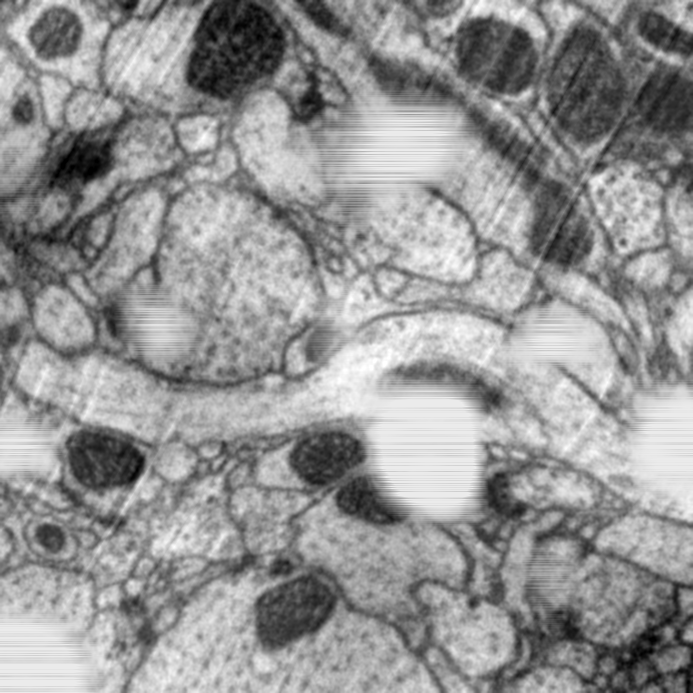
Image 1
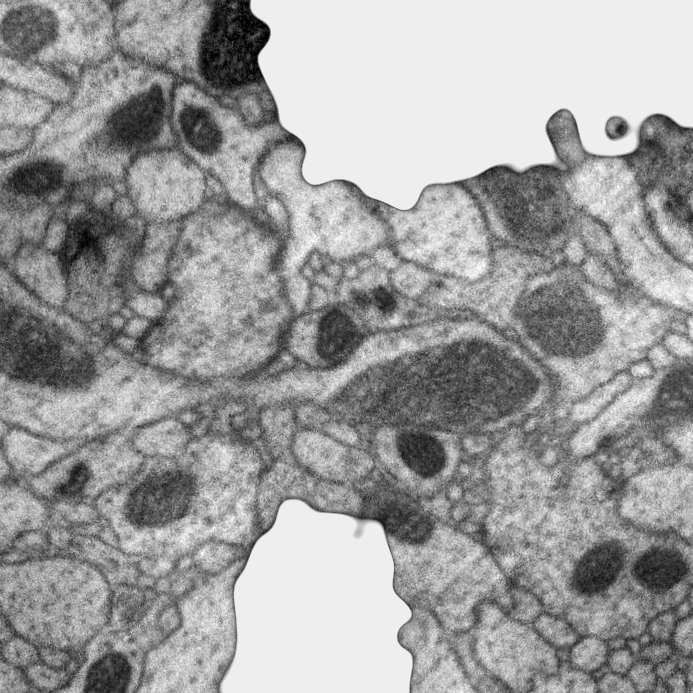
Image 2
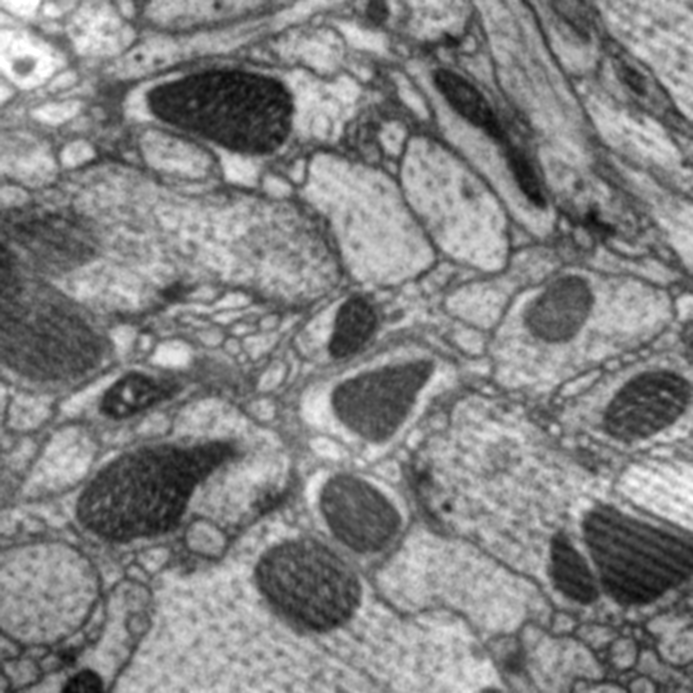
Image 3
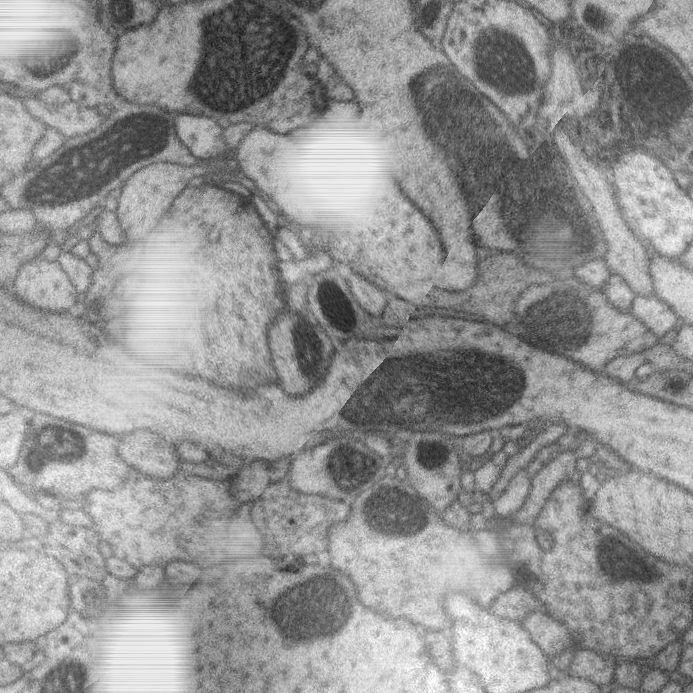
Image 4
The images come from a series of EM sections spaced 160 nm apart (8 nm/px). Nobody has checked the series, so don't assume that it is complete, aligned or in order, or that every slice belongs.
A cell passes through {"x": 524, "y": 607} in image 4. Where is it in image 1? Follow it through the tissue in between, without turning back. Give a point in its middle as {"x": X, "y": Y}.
{"x": 485, "y": 558}

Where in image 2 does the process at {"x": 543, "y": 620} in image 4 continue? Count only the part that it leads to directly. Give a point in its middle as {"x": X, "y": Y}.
{"x": 561, "y": 634}

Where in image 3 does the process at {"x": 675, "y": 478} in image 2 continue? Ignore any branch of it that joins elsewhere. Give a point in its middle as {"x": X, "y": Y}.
{"x": 690, "y": 495}

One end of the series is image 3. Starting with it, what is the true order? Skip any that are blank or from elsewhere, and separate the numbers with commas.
3, 2, 4, 1

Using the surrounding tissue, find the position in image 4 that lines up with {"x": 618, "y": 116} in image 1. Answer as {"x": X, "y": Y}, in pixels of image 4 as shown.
{"x": 605, "y": 100}

